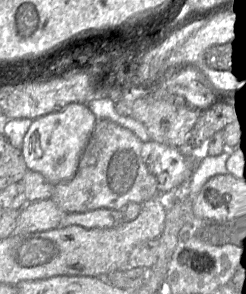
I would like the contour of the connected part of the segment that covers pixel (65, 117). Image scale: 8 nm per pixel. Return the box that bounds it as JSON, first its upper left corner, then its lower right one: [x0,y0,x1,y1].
[21,103,98,184]

